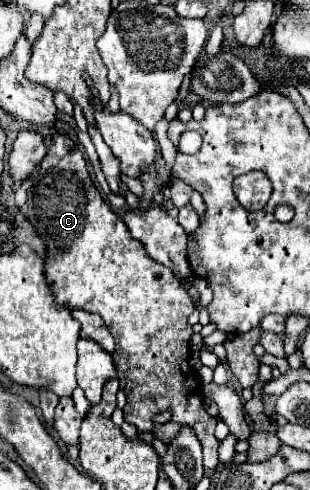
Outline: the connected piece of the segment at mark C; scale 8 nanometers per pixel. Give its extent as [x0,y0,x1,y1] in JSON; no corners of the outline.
[27,134,219,468]

